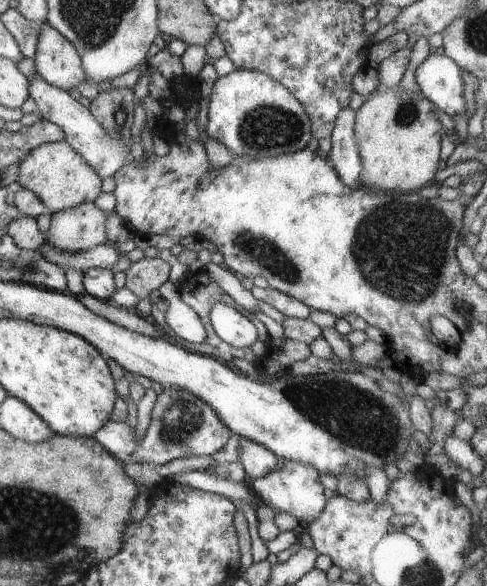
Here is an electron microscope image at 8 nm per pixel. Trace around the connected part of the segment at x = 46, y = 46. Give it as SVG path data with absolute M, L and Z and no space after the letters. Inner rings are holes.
M48 22L42 23L40 30L34 54L35 72L60 90L80 86L86 80L86 72L76 47Z

